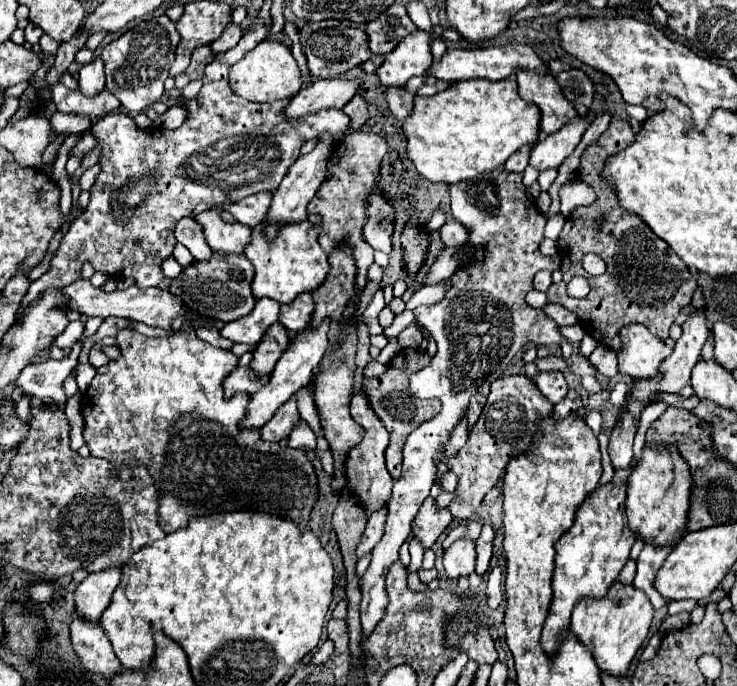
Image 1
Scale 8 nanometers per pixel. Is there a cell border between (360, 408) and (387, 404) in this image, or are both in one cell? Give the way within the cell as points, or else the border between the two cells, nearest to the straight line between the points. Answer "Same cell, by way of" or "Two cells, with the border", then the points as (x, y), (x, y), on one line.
Two cells, with the border (363, 388), (372, 409), (374, 409), (374, 413), (376, 413), (378, 419), (384, 424), (389, 433), (389, 445), (385, 452), (385, 462), (394, 481)

